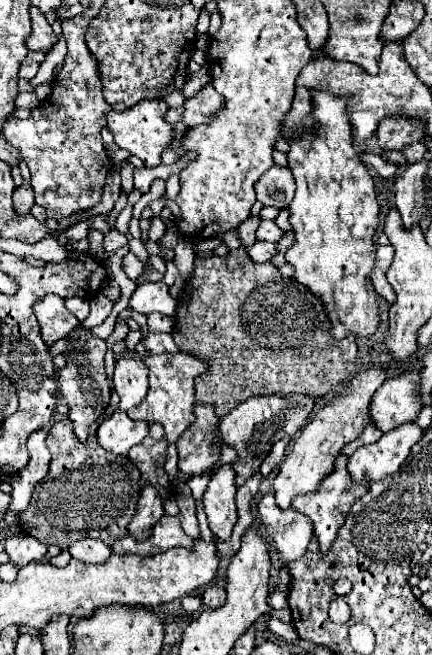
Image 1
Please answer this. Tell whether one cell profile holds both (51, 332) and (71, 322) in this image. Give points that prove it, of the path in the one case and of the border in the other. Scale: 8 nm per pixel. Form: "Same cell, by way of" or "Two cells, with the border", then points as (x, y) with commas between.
Same cell, by way of (62, 329)

